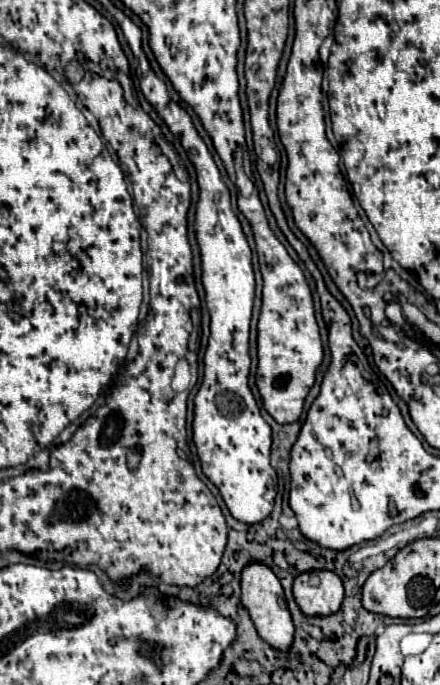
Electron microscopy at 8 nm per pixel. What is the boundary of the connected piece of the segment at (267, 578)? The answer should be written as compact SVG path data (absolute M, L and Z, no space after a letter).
M250 562L242 570L242 604L250 612L250 618L264 642L268 642L276 650L288 650L292 646L294 624L284 600L284 590L278 576L272 572L270 566L262 562Z

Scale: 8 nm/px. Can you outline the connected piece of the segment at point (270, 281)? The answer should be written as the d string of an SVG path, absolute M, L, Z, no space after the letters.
M258 191L252 192L252 196L248 198L238 196L238 208L252 226L260 272L264 278L262 312L258 320L256 386L260 390L264 408L278 424L296 422L304 410L304 400L316 380L316 370L324 358L310 286L300 266L290 258L284 244L268 228Z

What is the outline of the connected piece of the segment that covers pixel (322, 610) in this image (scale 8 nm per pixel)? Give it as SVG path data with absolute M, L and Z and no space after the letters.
M310 570L296 576L294 598L306 616L328 616L340 610L344 586L330 570Z

